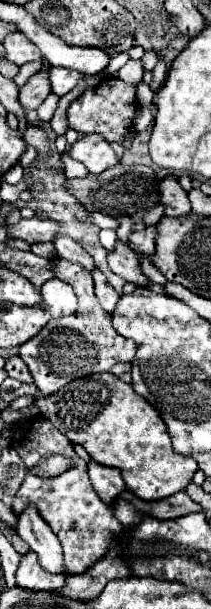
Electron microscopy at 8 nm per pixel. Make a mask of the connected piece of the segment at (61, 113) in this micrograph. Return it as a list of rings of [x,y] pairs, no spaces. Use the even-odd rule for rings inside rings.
[[[70,91],[68,95],[64,95],[62,99],[60,99],[60,103],[58,103],[58,107],[56,107],[56,111],[54,111],[54,117],[52,117],[52,121],[50,121],[50,127],[54,129],[54,133],[56,135],[62,135],[62,133],[66,133],[66,111],[68,111],[68,107],[70,107],[70,103],[78,97],[80,93],[76,93],[76,91]]]

